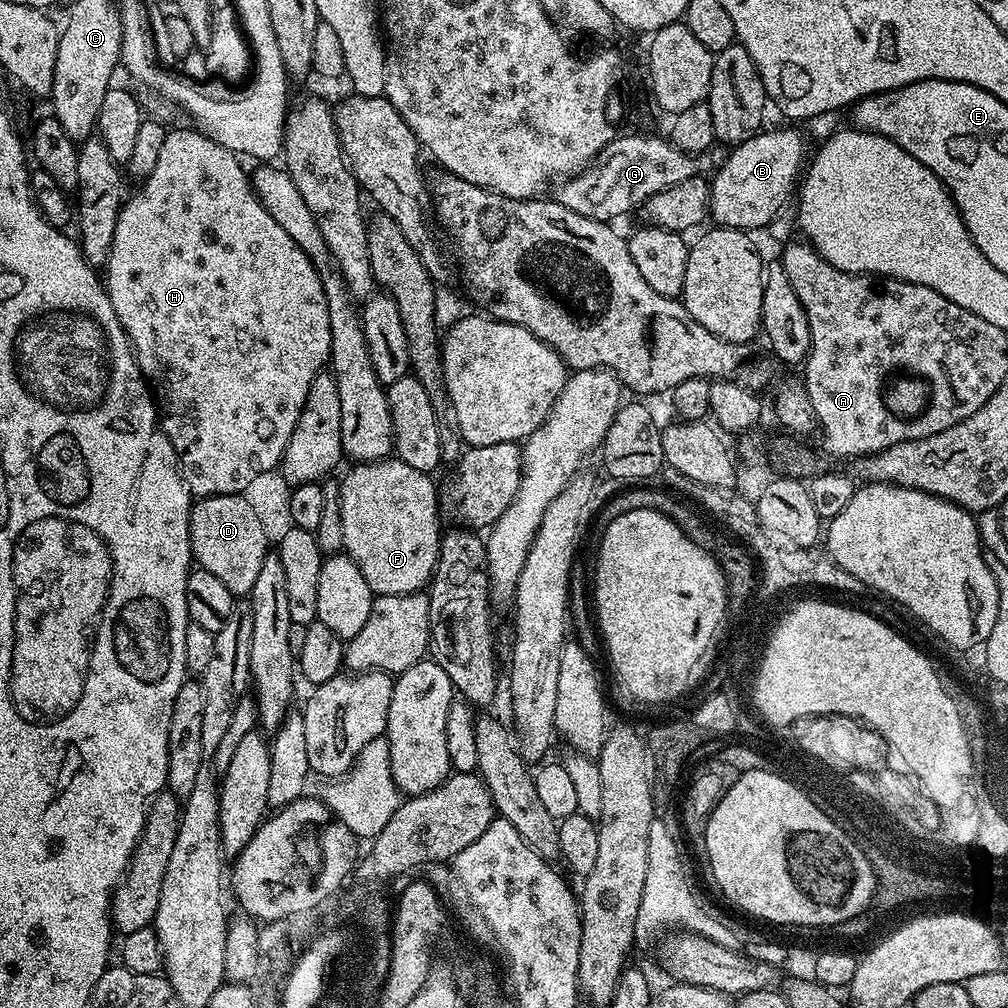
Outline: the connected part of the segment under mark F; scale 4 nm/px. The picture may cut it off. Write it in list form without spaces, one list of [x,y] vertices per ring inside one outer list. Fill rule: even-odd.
[[[395,458],[351,466],[338,480],[343,551],[362,570],[362,578],[376,596],[423,589],[436,570],[442,535],[438,488],[432,485],[433,477]]]

